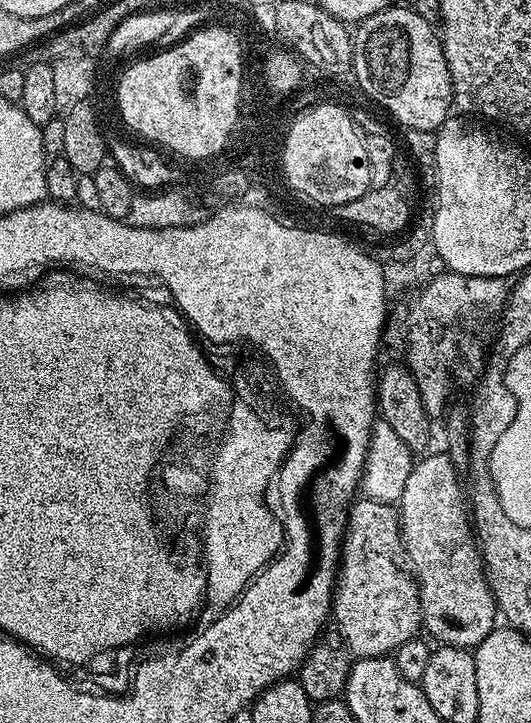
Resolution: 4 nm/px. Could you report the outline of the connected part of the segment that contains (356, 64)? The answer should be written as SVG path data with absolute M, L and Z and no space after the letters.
M393 6L370 14L370 18L355 25L352 38L351 75L356 75L360 88L376 104L381 104L398 123L401 129L413 128L423 133L435 133L447 122L454 108L452 99L452 75L446 66L444 45L440 43L437 29L411 7Z

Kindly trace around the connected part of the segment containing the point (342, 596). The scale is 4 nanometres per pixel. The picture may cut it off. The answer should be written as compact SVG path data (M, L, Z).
M360 498L349 507L346 513L347 520L348 533L342 536L342 551L338 561L338 575L332 594L330 616L334 624L336 620L335 631L339 639L343 640L353 657L388 656L395 653L404 643L419 637L422 632L420 590L414 586L413 577L405 569L405 573L400 569L400 560L402 564L400 518L393 505Z

